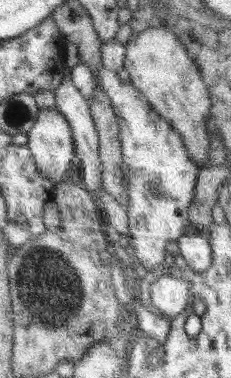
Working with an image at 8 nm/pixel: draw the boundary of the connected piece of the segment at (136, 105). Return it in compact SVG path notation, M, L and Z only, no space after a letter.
M100 66L97 82L110 98L120 128L119 140L122 162L127 173L130 205L127 216L129 217L129 234L131 234L132 243L129 247L134 250L137 262L147 271L151 271L164 264L167 244L176 241L190 231L189 206L193 202L197 186L197 173L200 168L190 159L182 136L165 118L153 110L146 96L143 96L143 93L140 93L130 80L122 81L115 72Z

